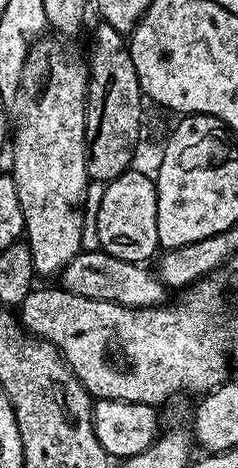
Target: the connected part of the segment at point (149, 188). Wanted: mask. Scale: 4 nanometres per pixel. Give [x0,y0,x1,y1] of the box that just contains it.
[97,170,160,264]

